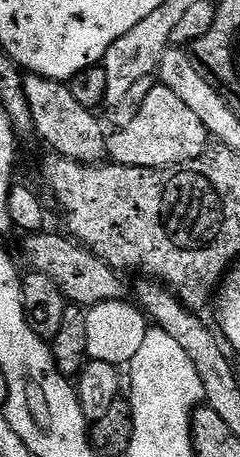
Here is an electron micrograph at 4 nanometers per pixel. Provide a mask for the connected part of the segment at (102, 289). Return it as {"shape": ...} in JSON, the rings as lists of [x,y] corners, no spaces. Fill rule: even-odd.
{"shape":[[[50,230],[28,233],[21,244],[21,252],[25,255],[28,267],[35,272],[47,274],[55,286],[64,294],[66,301],[73,306],[92,306],[99,302],[124,300],[125,284],[120,280],[118,269],[104,264],[95,253],[77,243],[68,235],[56,236]]]}

